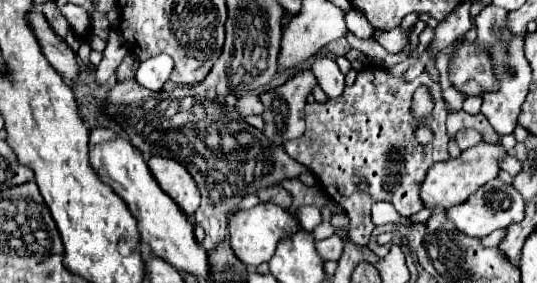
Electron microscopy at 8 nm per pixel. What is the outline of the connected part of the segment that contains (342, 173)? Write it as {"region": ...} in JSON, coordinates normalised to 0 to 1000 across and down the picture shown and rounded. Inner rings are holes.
{"region":[[[687,230],[683,244],[672,244],[665,258],[665,286],[654,307],[646,307],[635,343],[609,350],[605,364],[568,371],[572,463],[568,463],[564,484],[557,484],[549,498],[534,498],[531,534],[549,569],[557,569],[572,597],[579,597],[590,618],[590,640],[605,668],[605,682],[642,739],[642,753],[650,760],[650,781],[654,781],[650,845],[661,866],[683,866],[683,852],[691,837],[691,816],[698,809],[698,795],[691,788],[691,753],[687,753],[695,717],[724,710],[724,717],[736,724],[743,760],[769,760],[769,753],[788,739],[788,724],[780,724],[780,671],[791,618],[795,618],[795,597],[806,576],[836,562],[836,534],[832,534],[836,484],[829,470],[829,420],[832,420],[832,392],[829,392],[829,357],[825,357],[825,336],[821,336],[821,307],[814,293],[806,293],[795,258],[788,258],[784,272],[777,272],[765,293],[754,293],[750,272],[747,279],[732,279],[713,244],[706,244],[698,230]],[[780,307],[795,307],[799,314],[799,329],[810,350],[810,385],[795,413],[773,420],[765,406],[765,364],[769,364],[773,322]],[[780,435],[803,449],[803,463],[810,470],[810,491],[799,512],[791,512],[791,519],[780,512],[773,477],[769,477],[769,442],[780,442]]]}

